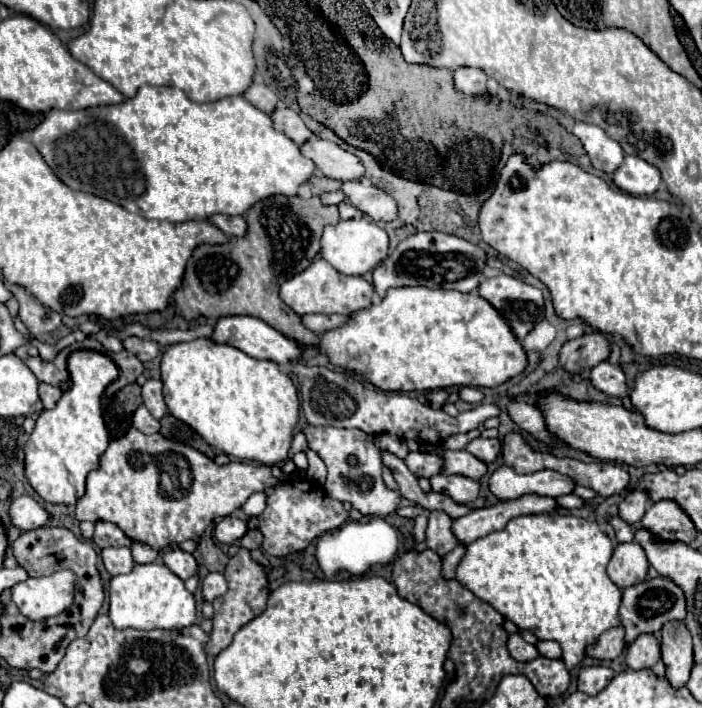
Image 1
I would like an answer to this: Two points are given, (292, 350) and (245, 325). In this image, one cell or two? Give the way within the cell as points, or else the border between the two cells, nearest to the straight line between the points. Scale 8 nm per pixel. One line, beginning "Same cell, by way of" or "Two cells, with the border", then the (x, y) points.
Same cell, by way of (281, 340)

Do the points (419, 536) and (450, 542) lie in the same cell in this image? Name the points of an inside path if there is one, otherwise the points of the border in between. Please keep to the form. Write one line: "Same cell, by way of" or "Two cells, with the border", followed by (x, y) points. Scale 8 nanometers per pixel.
Two cells, with the border (425, 542), (425, 540), (427, 539), (426, 531), (429, 522), (430, 512)

